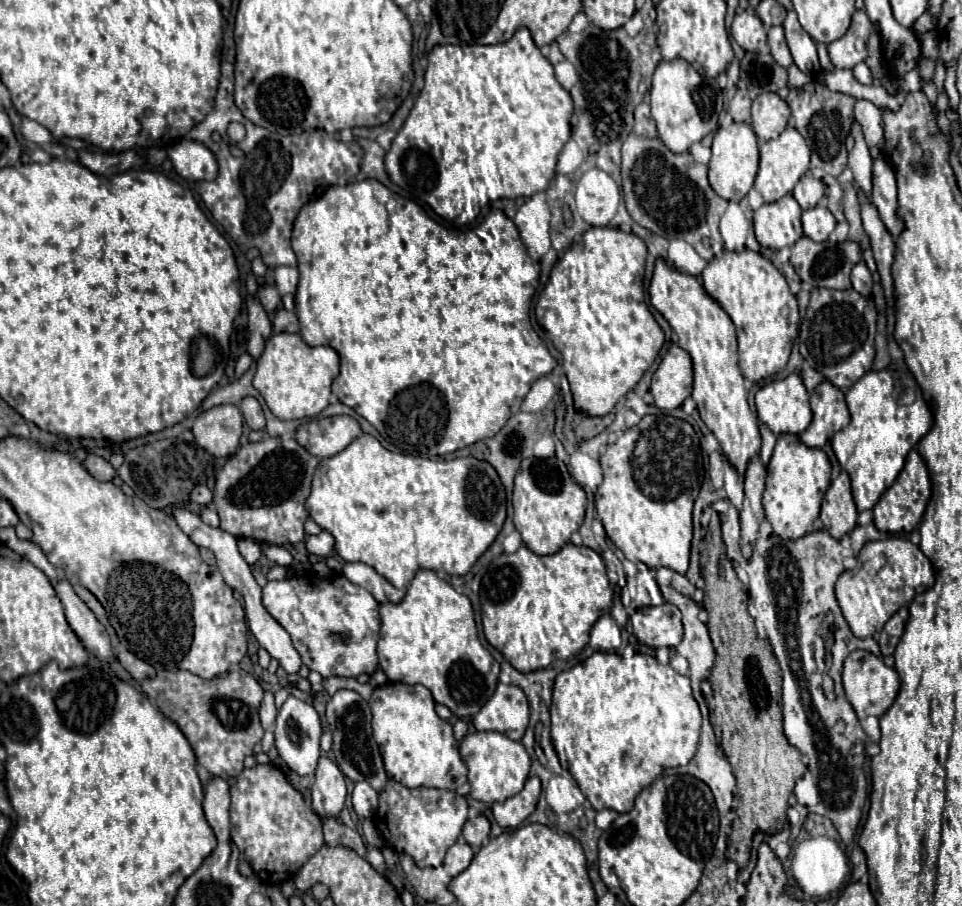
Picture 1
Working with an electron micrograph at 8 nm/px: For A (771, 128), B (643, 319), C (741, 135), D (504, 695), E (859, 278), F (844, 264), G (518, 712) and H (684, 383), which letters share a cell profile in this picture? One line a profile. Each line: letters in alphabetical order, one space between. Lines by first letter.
A
B
C
D G
E
F
H

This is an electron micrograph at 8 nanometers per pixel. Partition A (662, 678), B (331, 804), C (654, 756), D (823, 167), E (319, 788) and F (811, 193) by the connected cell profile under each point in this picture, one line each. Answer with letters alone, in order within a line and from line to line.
A C
B E
D
F

